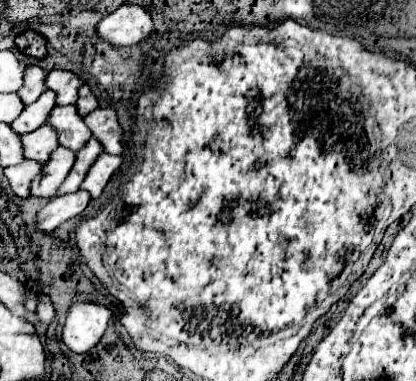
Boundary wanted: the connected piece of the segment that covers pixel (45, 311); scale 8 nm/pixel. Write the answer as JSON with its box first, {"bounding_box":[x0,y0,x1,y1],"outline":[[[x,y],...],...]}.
{"bounding_box":[36,291,56,325],"outline":[[[38,291],[38,307],[36,307],[36,315],[38,315],[40,323],[44,323],[44,325],[50,325],[50,323],[54,321],[54,317],[56,317],[54,305],[50,303],[50,299],[48,299],[42,291]]]}

